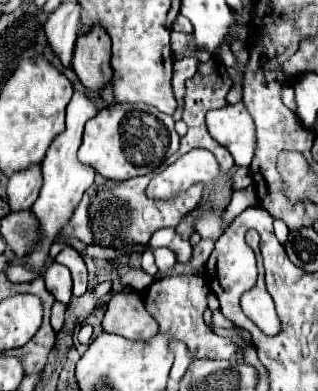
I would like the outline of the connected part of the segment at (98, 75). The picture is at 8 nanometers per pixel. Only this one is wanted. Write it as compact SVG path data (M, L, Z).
M95 23L89 33L79 35L73 51L73 71L81 79L81 83L91 89L99 91L105 83L111 81L113 69L109 65L111 43L107 31Z

